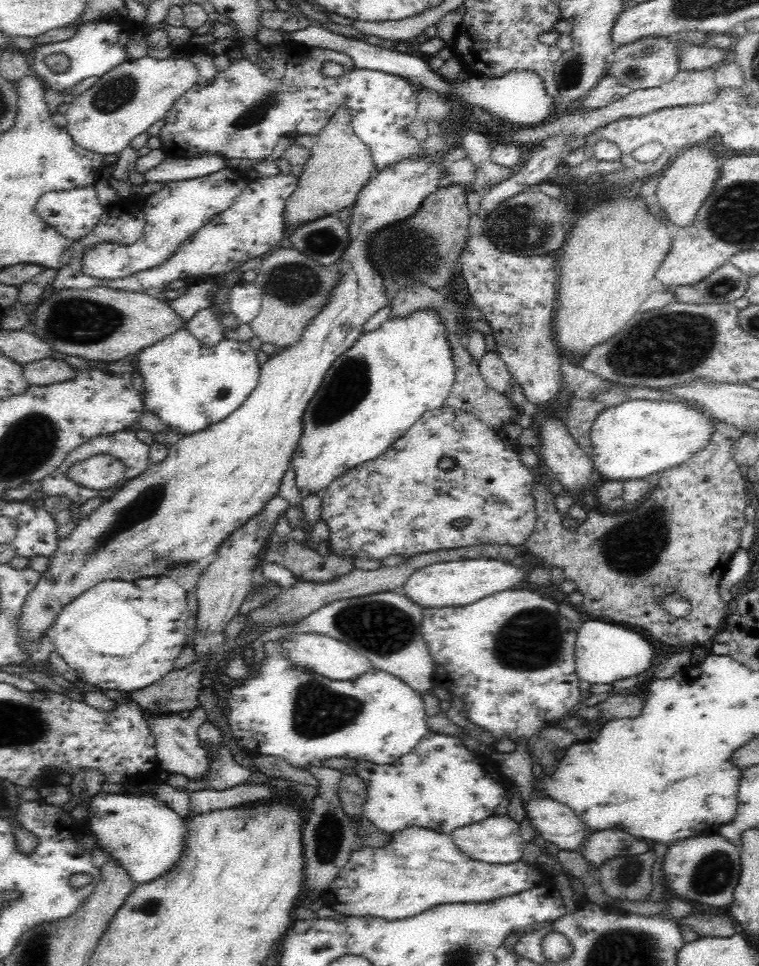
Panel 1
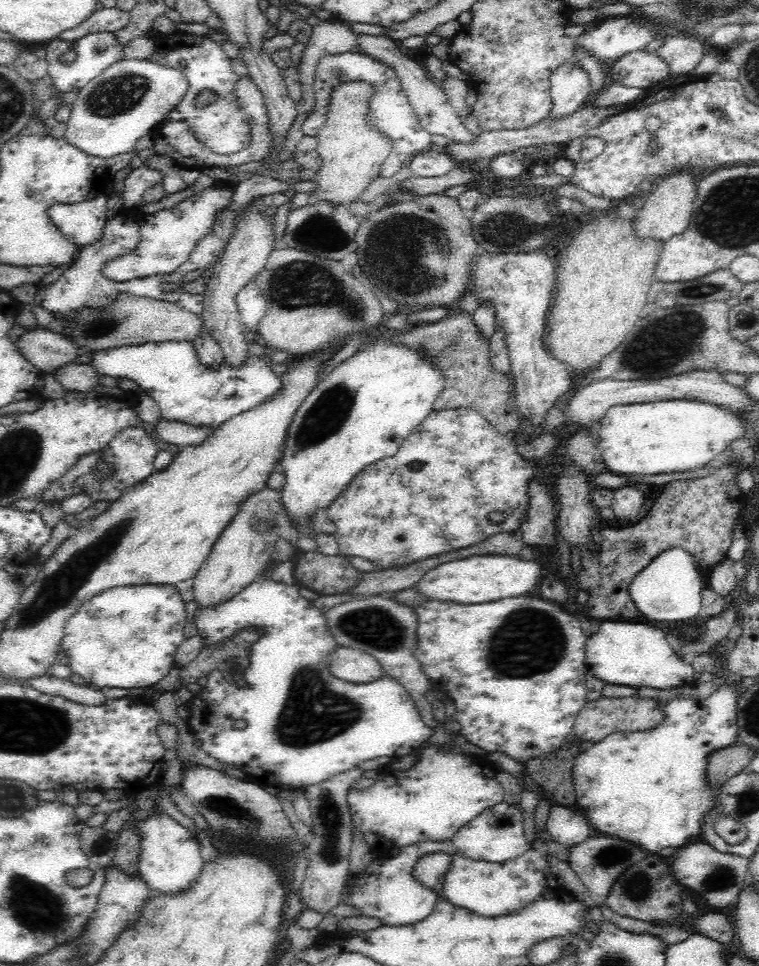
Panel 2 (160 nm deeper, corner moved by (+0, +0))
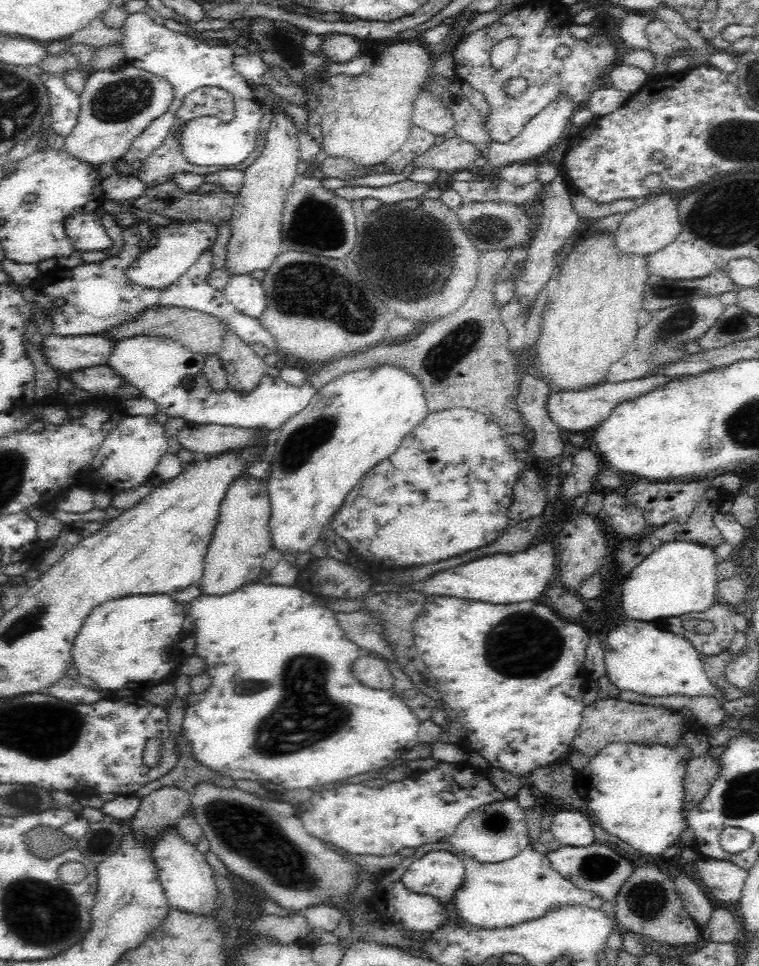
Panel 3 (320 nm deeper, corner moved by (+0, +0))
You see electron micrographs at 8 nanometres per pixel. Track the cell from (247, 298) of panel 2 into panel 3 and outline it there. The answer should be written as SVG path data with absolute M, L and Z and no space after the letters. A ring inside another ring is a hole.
M234 274L223 288L222 294L240 314L260 318L267 300L262 281L248 274Z

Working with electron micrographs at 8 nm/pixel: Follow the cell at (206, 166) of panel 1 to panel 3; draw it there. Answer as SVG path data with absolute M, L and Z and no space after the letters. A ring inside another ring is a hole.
M117 172L103 178L100 185L103 199L112 200L116 204L119 201L134 201L147 190L145 184L138 180L138 177L131 174L121 176Z

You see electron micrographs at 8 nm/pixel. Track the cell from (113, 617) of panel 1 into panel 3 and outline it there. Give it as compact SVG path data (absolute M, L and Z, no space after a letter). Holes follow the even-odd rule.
M154 594L152 596L128 596L128 598L120 598L120 602L118 600L114 602L106 602L98 607L96 610L88 616L88 620L84 622L84 628L78 632L78 638L75 638L76 642L74 642L74 648L72 648L72 658L74 658L74 666L76 666L76 670L82 674L82 676L88 676L88 678L92 678L100 688L104 688L104 690L118 690L118 688L132 688L134 686L134 682L150 682L150 680L162 680L162 678L166 678L166 676L172 676L175 674L176 664L180 664L180 658L185 656L184 653L180 654L180 641L184 638L185 633L188 631L184 628L184 618L188 616L186 609L182 606L182 604L175 602L172 600L171 596L167 596L166 594Z

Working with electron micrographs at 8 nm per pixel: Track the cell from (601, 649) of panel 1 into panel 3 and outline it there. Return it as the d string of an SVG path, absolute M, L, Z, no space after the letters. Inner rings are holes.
M630 620L610 630L602 642L602 648L605 652L606 675L613 688L656 697L712 697L722 708L728 701L722 689L708 679L702 655L696 647L684 637L664 632L650 622Z

